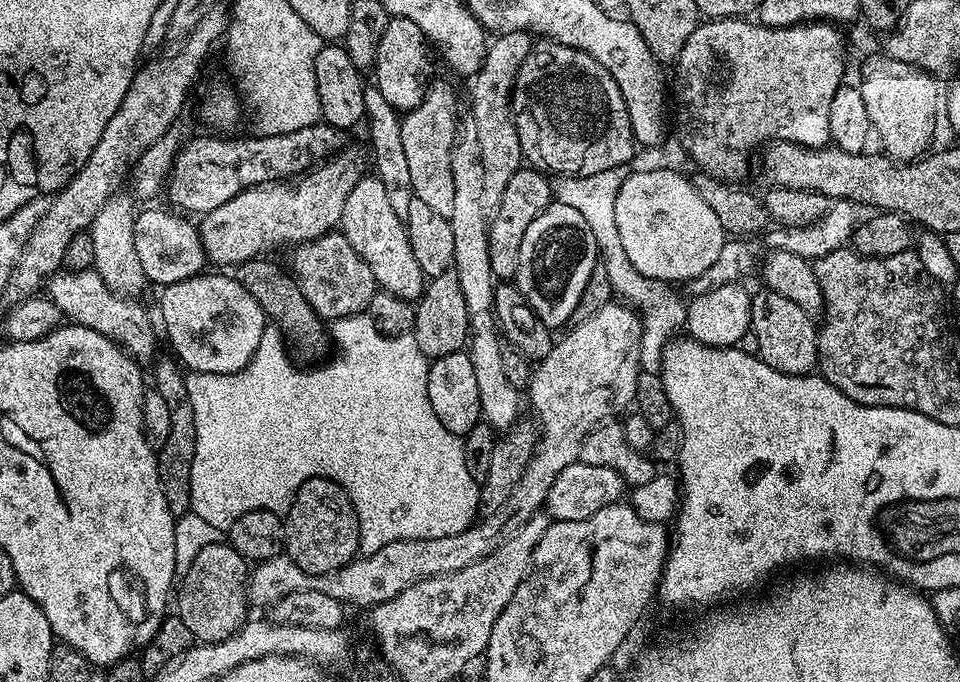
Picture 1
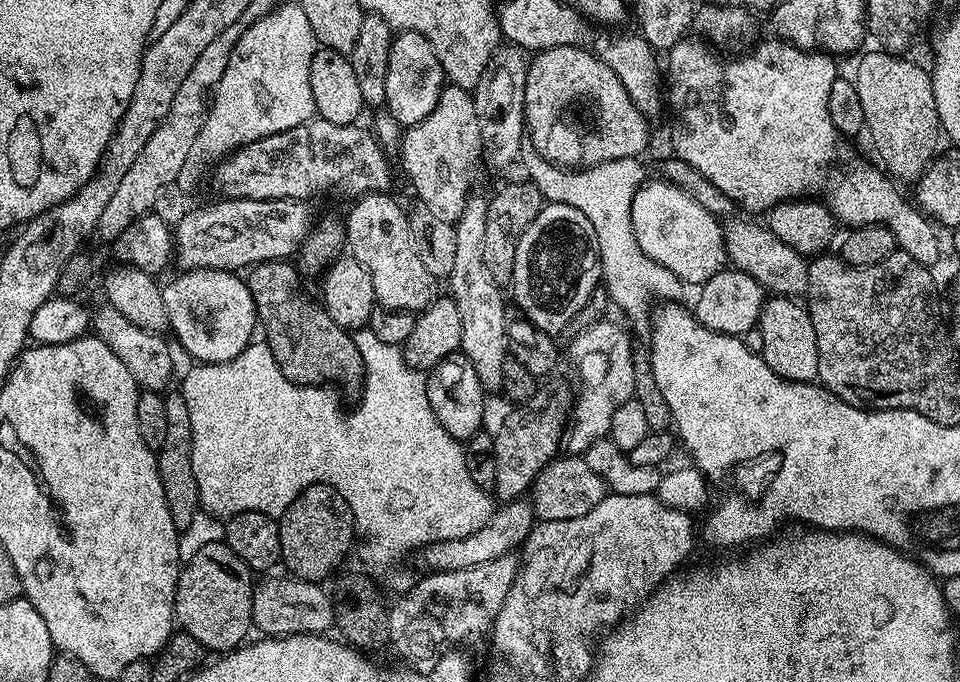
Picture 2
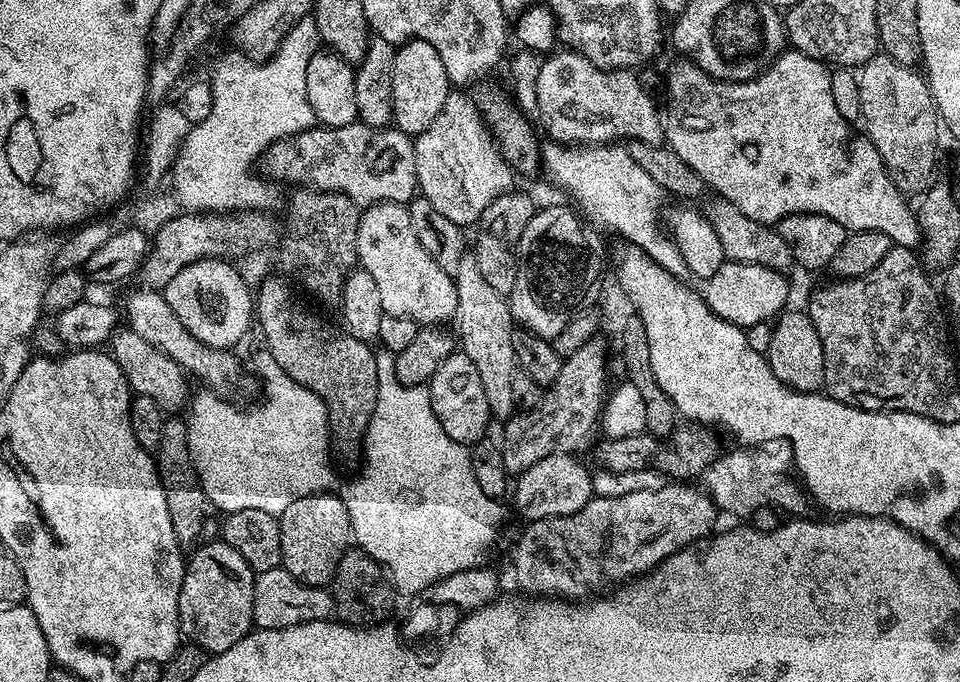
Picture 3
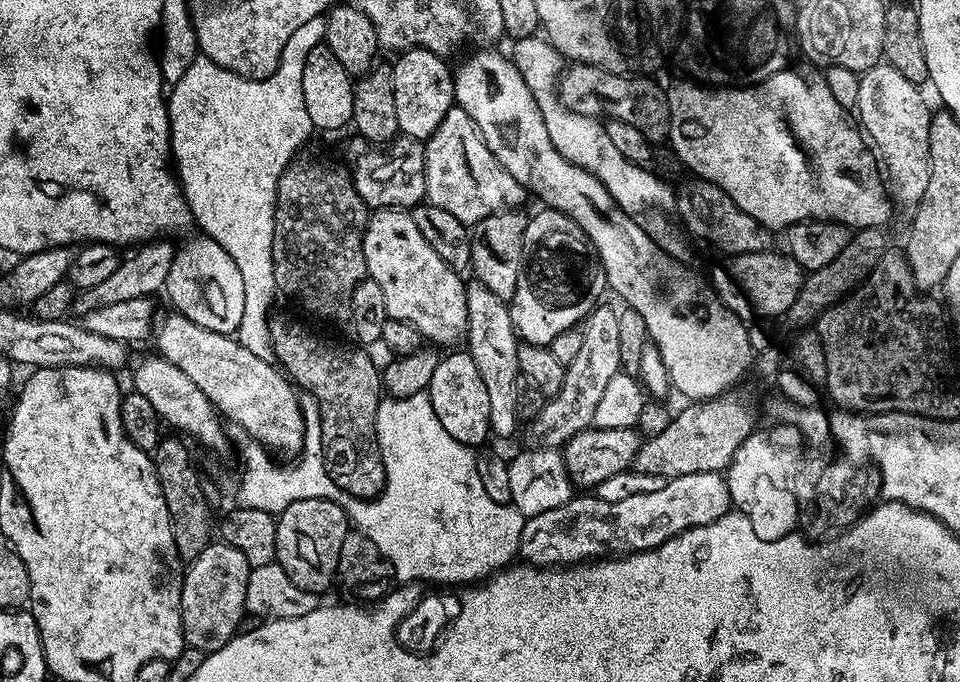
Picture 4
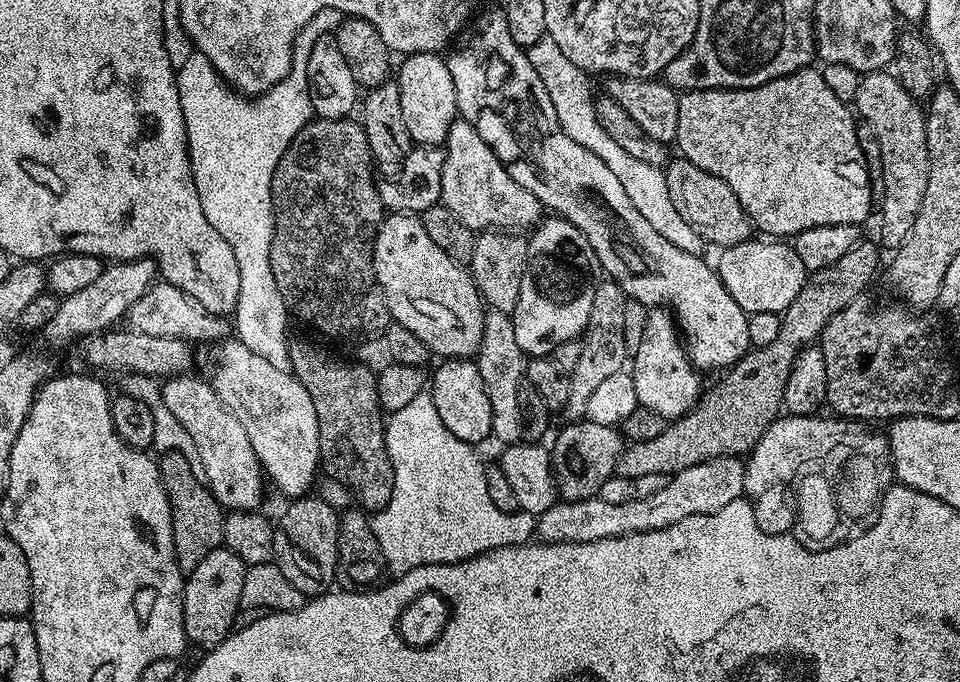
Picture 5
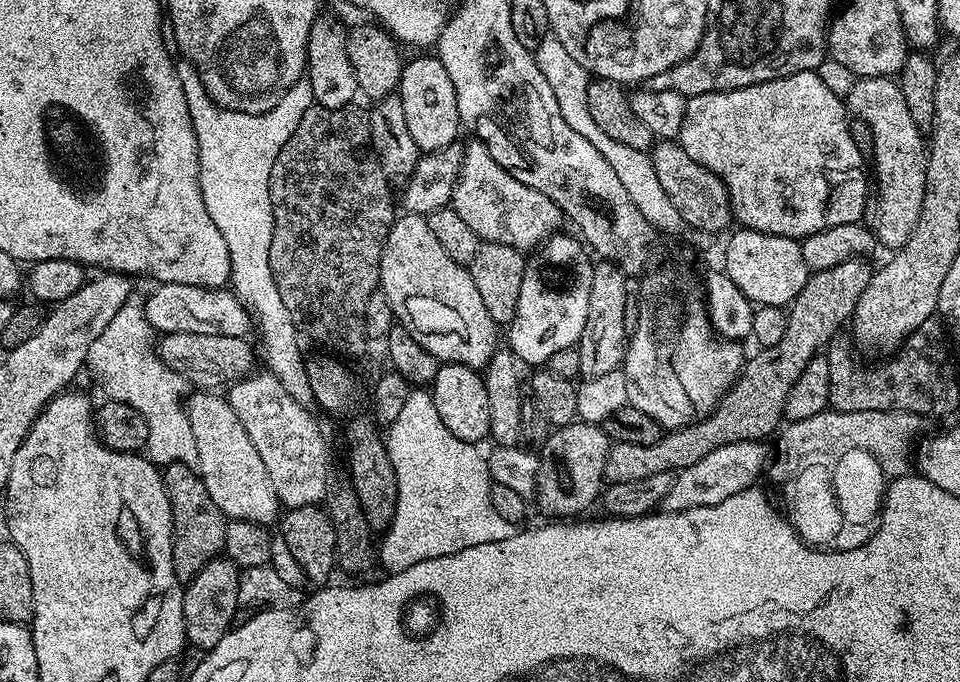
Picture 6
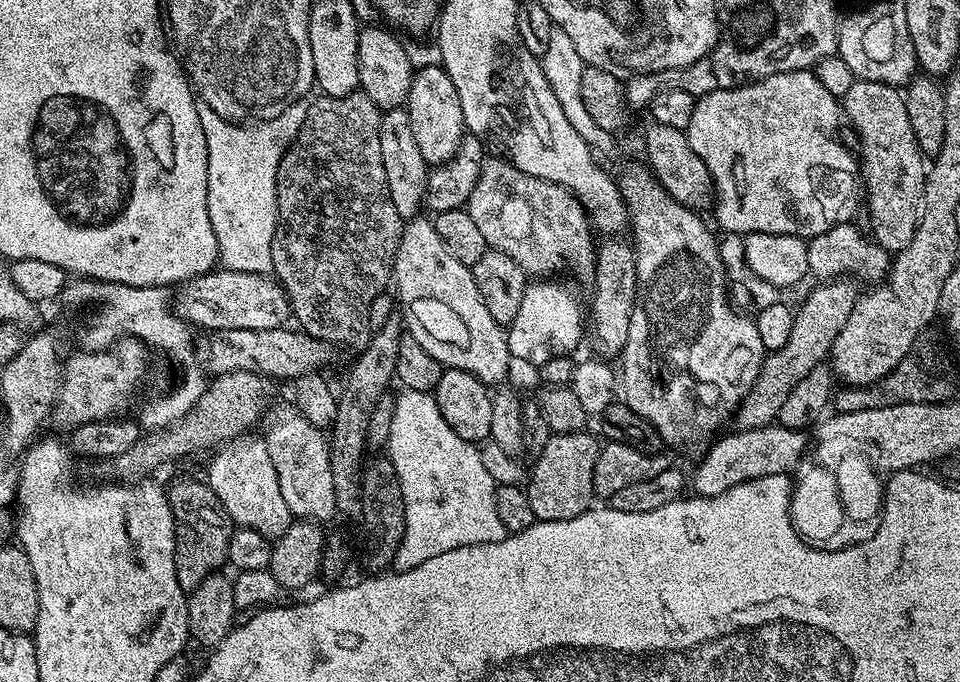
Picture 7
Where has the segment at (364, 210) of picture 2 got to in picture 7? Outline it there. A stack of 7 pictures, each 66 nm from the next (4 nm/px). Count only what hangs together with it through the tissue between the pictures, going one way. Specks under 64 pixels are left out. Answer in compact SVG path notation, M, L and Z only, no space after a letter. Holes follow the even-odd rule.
M412 218L405 223L404 233L400 236L400 241L396 247L396 257L392 263L392 275L394 277L394 288L396 284L395 299L398 301L399 311L403 313L404 326L407 335L414 338L414 342L418 342L418 346L422 346L422 350L426 350L426 354L430 354L430 358L434 358L439 364L445 368L457 368L458 370L466 370L466 374L474 374L474 378L478 378L483 384L496 386L501 383L500 380L508 372L508 364L510 365L510 353L508 350L508 333L498 323L494 322L494 318L490 318L490 310L486 310L486 302L482 302L482 294L478 294L478 286L474 286L474 278L472 277L472 269L469 265L458 262L458 258L454 258L454 254L450 254L450 250L446 250L442 238L438 238L438 230L435 223L431 219Z

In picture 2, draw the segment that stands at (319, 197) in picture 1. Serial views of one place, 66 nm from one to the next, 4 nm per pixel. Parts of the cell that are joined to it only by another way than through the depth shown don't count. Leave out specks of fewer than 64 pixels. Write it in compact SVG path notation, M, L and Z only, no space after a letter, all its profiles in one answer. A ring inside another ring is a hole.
M217 199L217 204L192 208L174 224L174 260L184 270L213 268L239 273L268 260L287 261L312 230L314 215L302 200Z

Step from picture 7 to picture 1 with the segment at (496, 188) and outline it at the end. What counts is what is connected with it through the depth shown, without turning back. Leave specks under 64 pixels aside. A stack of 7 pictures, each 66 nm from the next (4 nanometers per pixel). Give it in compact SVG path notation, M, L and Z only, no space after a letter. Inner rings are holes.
M433 79L428 85L424 101L417 108L403 113L400 124L415 199L426 202L426 206L448 217L450 210L454 210L454 182L450 172L450 158L458 131L455 90L444 80Z

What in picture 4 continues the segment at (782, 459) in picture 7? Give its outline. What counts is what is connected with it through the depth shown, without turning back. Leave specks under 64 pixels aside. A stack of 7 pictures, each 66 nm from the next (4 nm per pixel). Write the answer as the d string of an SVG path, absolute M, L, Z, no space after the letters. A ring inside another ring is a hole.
M719 472L679 476L668 480L666 486L662 486L662 490L653 490L651 494L634 494L631 498L625 498L623 502L602 502L602 498L595 494L576 494L562 506L546 510L546 514L525 519L518 556L523 563L538 568L551 568L583 564L601 558L615 558L629 552L645 552L686 530L706 526L722 518L732 507L730 490L725 477Z

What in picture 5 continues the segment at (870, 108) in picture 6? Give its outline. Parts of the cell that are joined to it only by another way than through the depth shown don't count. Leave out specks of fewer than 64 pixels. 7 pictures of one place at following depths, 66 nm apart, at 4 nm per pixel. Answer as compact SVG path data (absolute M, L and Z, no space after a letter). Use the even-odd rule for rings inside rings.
M888 70L869 72L861 79L854 108L859 119L863 123L865 120L872 127L872 132L876 135L876 144L880 147L884 201L881 204L879 201L878 204L881 240L879 243L889 244L889 249L895 250L904 241L906 234L910 234L910 226L914 226L914 218L918 218L918 206L922 206L922 194L926 194L926 182L930 174L924 125L926 112Z

